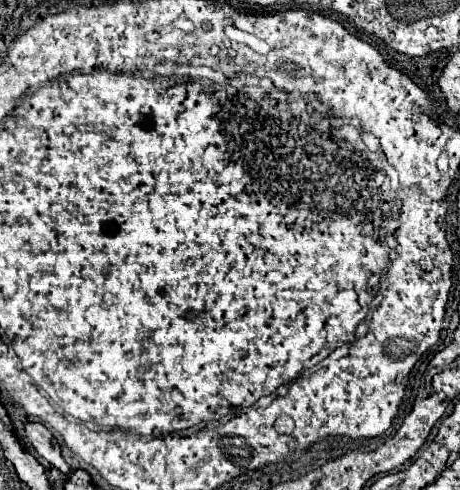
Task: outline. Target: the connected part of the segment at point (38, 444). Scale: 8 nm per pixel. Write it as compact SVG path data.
M27 422L25 424L25 434L31 442L31 446L53 466L57 466L63 474L69 474L71 468L65 464L65 460L61 458L61 450L59 450L59 442L55 440L55 436L51 434L49 428L45 428L39 422Z

